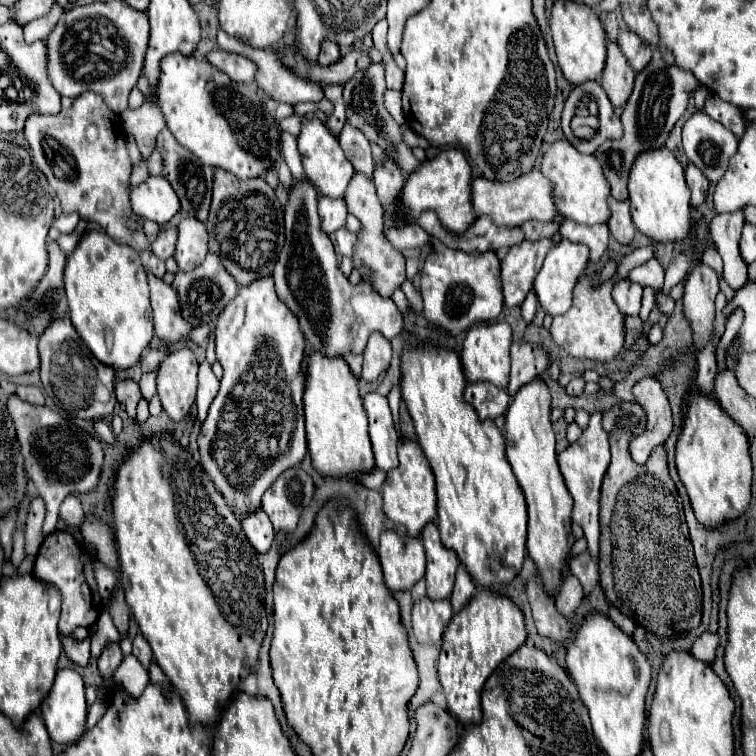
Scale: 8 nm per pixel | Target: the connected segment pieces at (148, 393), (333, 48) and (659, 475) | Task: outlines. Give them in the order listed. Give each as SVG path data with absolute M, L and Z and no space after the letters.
M154 372L142 374L140 390L142 390L142 396L146 398L146 402L150 402L156 396L156 374Z
M326 40L326 42L322 44L322 48L320 48L318 64L320 64L320 66L328 66L328 64L334 64L338 58L340 58L340 48L338 48L338 44Z
M664 446L654 448L648 462L644 464L644 472L652 472L652 476L656 476L656 480L660 480L660 484L664 484L664 488L668 488L668 492L672 492L674 482L668 474L668 462L666 462L666 448Z

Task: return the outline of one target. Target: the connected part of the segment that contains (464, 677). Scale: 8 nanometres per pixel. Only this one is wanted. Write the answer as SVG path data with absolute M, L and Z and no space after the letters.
M482 592L474 596L468 606L452 616L444 638L438 660L438 678L448 702L448 712L462 724L480 722L480 692L494 668L516 652L526 640L524 616L520 608L506 596Z

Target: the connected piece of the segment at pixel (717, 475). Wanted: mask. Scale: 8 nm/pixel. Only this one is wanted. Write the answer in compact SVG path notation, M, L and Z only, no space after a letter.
M694 392L690 394L688 412L676 444L676 466L680 480L686 486L694 516L704 528L724 526L748 510L752 484L748 446L750 444L742 428L732 422L714 398L702 394L694 396Z

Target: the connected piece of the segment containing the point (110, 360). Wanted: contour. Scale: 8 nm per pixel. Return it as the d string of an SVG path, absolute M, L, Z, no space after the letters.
M90 230L68 256L64 282L72 324L90 352L114 370L128 370L138 364L154 334L140 254L128 244L114 242L104 230Z

